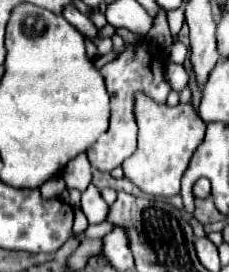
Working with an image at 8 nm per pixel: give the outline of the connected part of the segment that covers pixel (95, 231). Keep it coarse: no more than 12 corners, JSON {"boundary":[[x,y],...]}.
{"boundary":[[111,222],[95,224],[85,230],[83,238],[101,238],[115,228]]}

